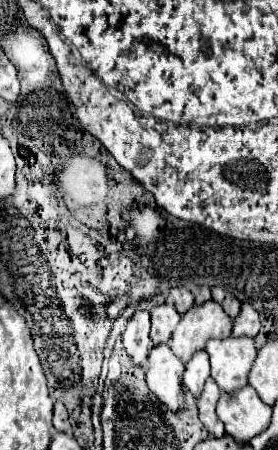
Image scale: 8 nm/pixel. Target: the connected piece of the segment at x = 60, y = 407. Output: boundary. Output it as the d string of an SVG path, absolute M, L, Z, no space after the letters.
M60 400L54 402L54 428L58 432L66 432L66 434L72 432L70 422L68 422L68 412L66 412L66 408L64 408L64 404Z

